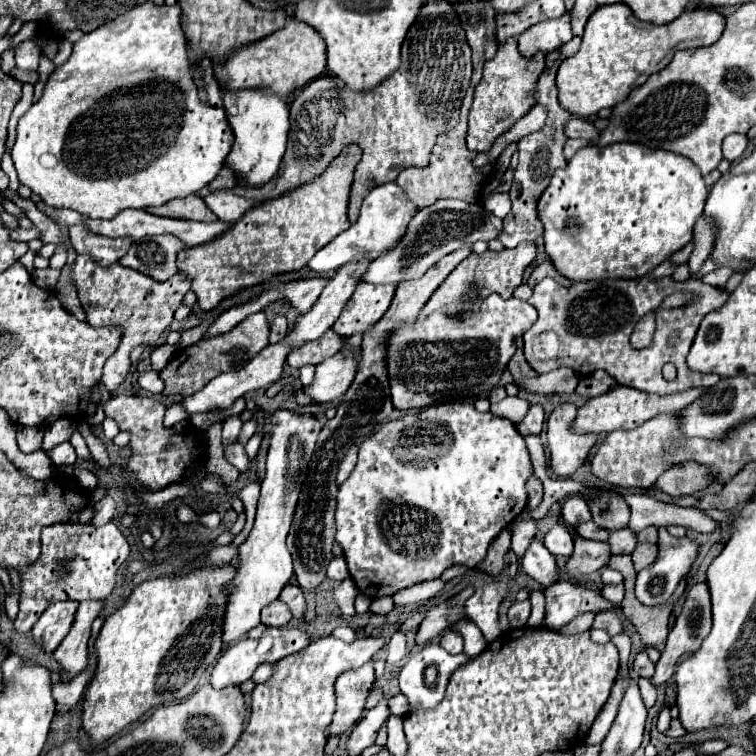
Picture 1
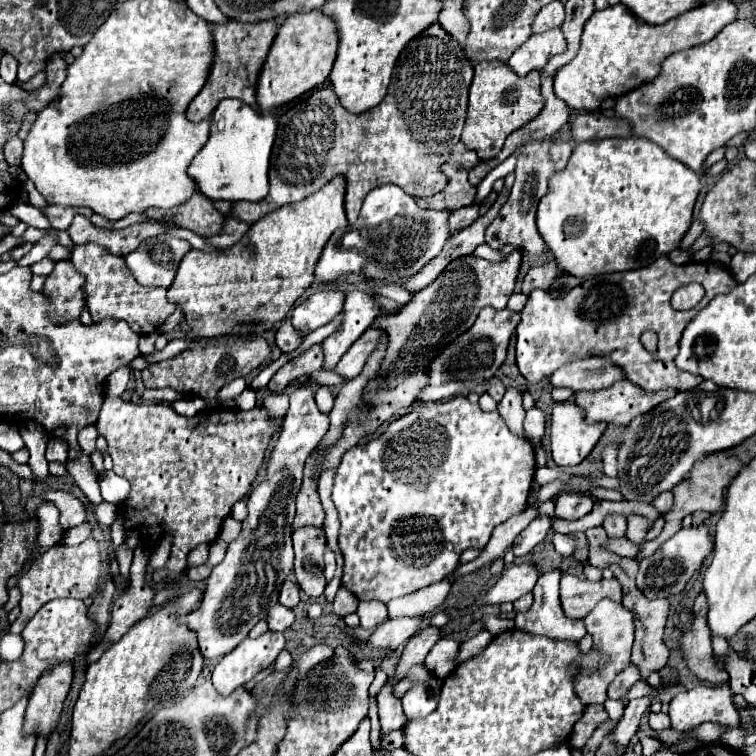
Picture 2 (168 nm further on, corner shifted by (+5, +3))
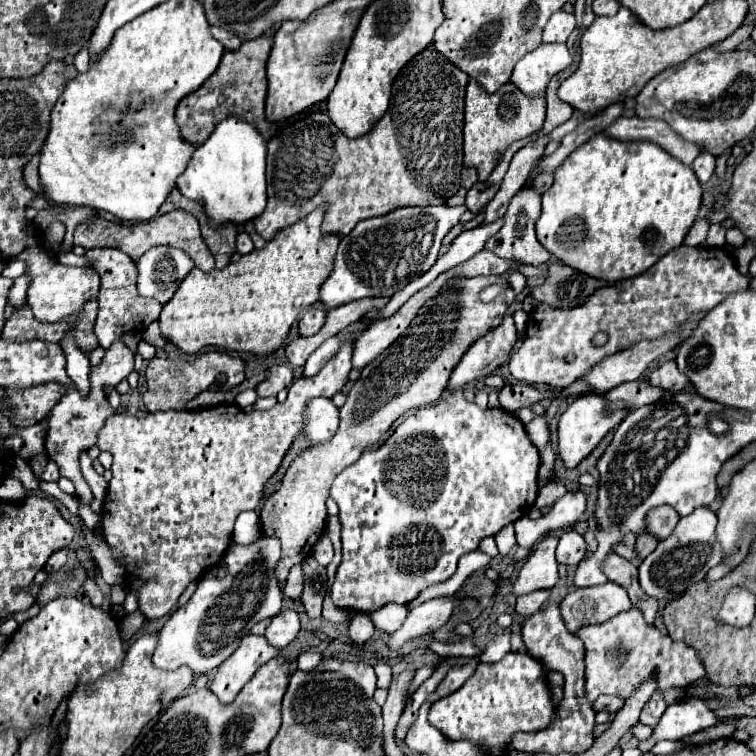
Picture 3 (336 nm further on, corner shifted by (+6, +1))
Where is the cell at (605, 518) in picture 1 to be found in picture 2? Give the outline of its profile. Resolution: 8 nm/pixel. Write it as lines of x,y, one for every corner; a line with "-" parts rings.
610,514
604,518
602,528
606,530
608,538
622,538
626,532
626,518
622,514

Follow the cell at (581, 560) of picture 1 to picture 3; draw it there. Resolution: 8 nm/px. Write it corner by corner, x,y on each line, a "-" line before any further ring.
641,534
637,538
637,554
639,554
639,560
645,560
655,550
657,544
659,544
659,538
657,536
653,536
653,534

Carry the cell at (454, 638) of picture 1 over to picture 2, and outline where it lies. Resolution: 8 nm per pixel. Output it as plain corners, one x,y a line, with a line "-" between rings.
440,638
426,656
428,670
434,676
438,676
440,680
444,680
444,676
448,676
448,672
452,672
452,668
456,668
458,648
460,648
460,644
456,640

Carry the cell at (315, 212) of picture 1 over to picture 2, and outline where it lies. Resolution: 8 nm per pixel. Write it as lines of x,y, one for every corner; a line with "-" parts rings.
334,176
326,186
322,186
318,192
306,196
302,202
286,204
258,222
250,224
248,232
226,250
216,252
204,252
192,248
188,256
182,258
176,278
172,286
168,288
168,300
178,304
184,312
184,318
188,326
192,328
194,336
218,336
218,334
230,334
234,332
234,326
248,324
248,322
260,322
260,330
272,328
276,322
280,322
294,302
304,294
304,290
314,280
314,264
332,236
334,230
346,228
346,210
344,210
344,196
346,196
346,178

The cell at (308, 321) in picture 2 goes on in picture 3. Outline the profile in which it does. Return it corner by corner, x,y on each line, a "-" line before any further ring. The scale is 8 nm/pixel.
311,306
311,310
307,310
303,314
303,318
299,320
299,334
303,336
313,336
321,330
325,322
325,308
323,306

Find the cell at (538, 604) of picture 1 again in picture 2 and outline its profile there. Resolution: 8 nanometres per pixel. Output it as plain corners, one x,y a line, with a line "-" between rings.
514,564
504,570
500,580
486,592
484,604
514,602
524,594
532,592
538,580
538,568
534,564

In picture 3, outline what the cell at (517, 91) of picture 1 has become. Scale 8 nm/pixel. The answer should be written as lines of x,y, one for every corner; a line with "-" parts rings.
469,82
467,96
465,96
465,126
463,126
463,152
465,152
465,166
477,168
479,182
485,182
493,172
495,164
503,152
517,140
529,138
531,134
539,132
545,124
545,98
527,100
527,96
519,94
511,82
501,86
495,94
487,94
479,88
477,82

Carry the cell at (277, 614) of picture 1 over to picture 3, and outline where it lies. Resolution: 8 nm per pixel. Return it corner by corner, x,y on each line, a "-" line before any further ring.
283,610
267,626
265,638
271,646
281,650
299,634
299,630
301,630
301,624
299,624
297,612
295,610

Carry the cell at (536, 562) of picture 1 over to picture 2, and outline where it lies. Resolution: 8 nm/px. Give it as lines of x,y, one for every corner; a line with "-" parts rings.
548,568
540,572
538,582
532,590
534,604
528,612
516,614
516,628
520,628
522,632
544,634
552,640
580,642
580,638
586,634
586,628
582,620
572,620
564,616
558,598
560,576
562,574
558,568

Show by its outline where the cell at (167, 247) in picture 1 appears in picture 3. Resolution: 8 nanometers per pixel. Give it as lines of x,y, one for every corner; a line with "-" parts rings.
169,246
151,248
137,262
139,294
167,304
177,292
183,278
193,268
195,264
183,254
183,250
175,250

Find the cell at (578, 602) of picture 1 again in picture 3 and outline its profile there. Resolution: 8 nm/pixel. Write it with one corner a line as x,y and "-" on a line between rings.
607,582
603,586
569,592
561,602
561,618
567,630
575,632
587,624
603,624
631,608
627,592
619,584

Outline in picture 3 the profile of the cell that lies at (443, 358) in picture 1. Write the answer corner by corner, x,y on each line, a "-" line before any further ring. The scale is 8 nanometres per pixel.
505,316
505,320
491,332
487,332
467,354
461,358
459,366
453,370
447,390
461,388
469,384
475,378
489,376
495,368
505,364
509,360
509,354
517,342
517,330
511,316

